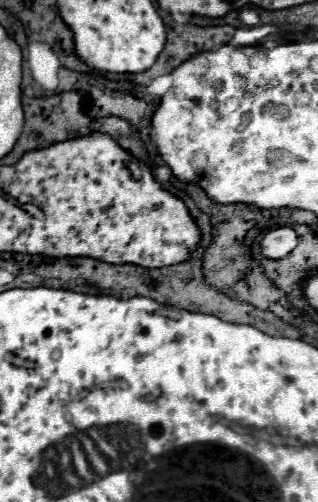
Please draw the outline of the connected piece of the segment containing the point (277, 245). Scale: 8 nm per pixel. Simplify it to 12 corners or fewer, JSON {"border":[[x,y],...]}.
{"border":[[292,228],[270,230],[262,238],[268,258],[286,256],[296,246]]}

